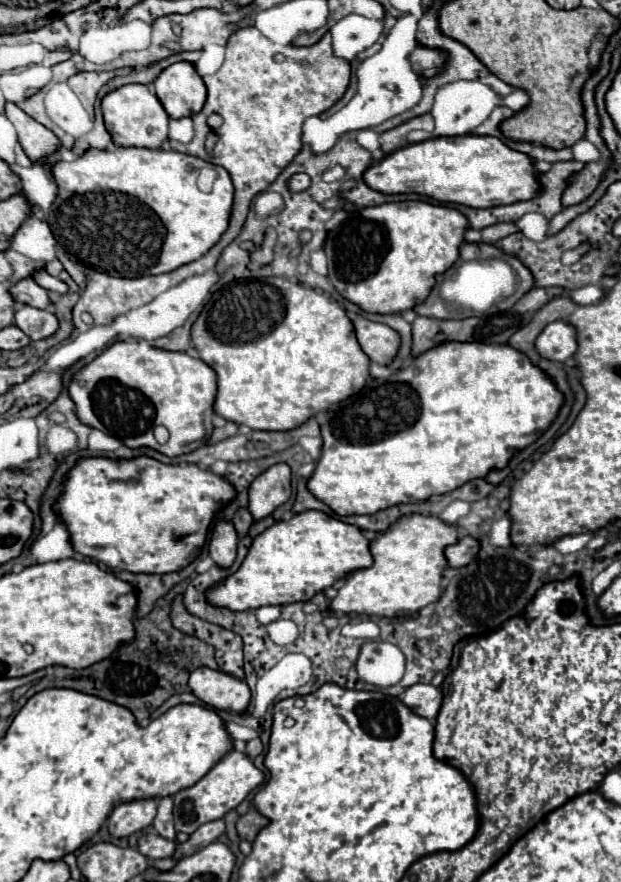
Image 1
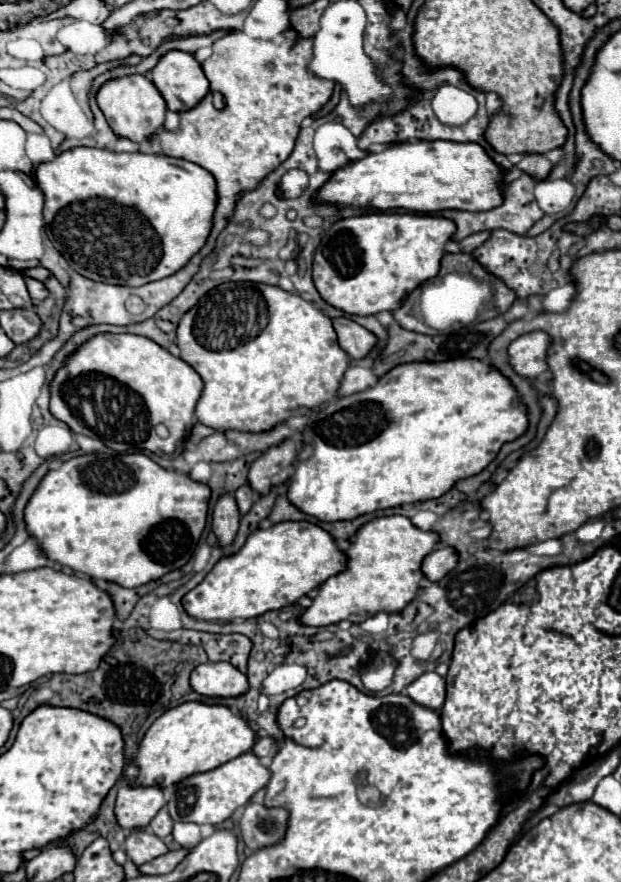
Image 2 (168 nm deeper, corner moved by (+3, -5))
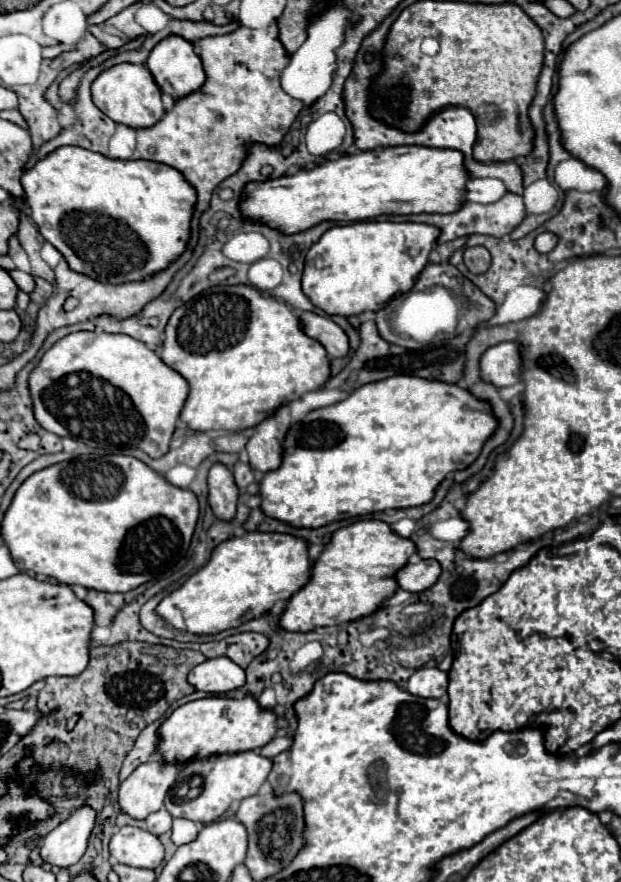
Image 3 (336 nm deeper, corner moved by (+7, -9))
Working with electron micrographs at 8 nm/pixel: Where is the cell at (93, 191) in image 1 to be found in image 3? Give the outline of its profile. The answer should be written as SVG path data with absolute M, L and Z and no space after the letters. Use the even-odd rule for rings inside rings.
M63 146L25 170L21 184L39 234L63 254L71 270L93 280L141 282L187 250L197 190L167 164L113 160L79 146Z

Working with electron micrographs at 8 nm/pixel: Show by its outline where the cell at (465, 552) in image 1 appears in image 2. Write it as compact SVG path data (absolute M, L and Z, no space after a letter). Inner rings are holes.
M439 546L435 548L433 552L429 552L425 558L423 558L423 564L421 564L421 572L427 580L431 582L437 582L441 580L449 570L453 570L457 566L457 552L451 548L451 546Z

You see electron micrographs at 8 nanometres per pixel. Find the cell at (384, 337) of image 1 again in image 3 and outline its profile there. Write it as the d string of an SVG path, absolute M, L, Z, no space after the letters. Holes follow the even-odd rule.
M301 312L299 318L303 330L325 346L329 358L345 358L349 354L349 338L345 330L337 326L331 318L323 318L313 312Z

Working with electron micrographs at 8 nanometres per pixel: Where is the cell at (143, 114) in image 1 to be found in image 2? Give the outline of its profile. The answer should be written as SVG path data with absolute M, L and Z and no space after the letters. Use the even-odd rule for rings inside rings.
M129 74L105 82L97 92L97 104L105 114L109 126L115 130L115 134L135 142L143 142L151 138L157 130L163 128L165 122L165 110L167 110L165 100L161 92L155 88L155 84L143 74Z

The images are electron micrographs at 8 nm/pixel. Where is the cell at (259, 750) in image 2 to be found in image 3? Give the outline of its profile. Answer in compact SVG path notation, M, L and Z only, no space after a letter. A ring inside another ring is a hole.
M277 736L277 738L273 738L269 744L265 744L265 746L259 750L259 754L265 756L265 758L273 758L273 756L277 756L279 752L287 750L289 746L291 746L291 738L289 738L289 736Z

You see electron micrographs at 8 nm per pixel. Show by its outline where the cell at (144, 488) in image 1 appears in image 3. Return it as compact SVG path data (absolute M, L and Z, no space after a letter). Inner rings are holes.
M91 454L91 456L79 456L79 458L69 460L69 462L59 462L59 464L53 464L49 468L43 468L43 470L31 474L19 486L9 510L5 512L5 518L3 518L3 524L1 524L1 534L3 534L5 544L11 550L15 566L19 570L31 570L35 574L53 576L61 584L69 584L69 586L71 584L81 584L85 588L93 588L93 590L101 590L101 592L129 592L129 590L133 590L133 588L137 588L145 582L157 580L157 576L171 570L187 554L197 518L199 518L199 500L191 490L173 486L161 474L157 474L155 470L151 470L147 464L143 464L141 460L137 460L133 456L123 456L123 454L103 454L103 456L99 456L99 454Z

